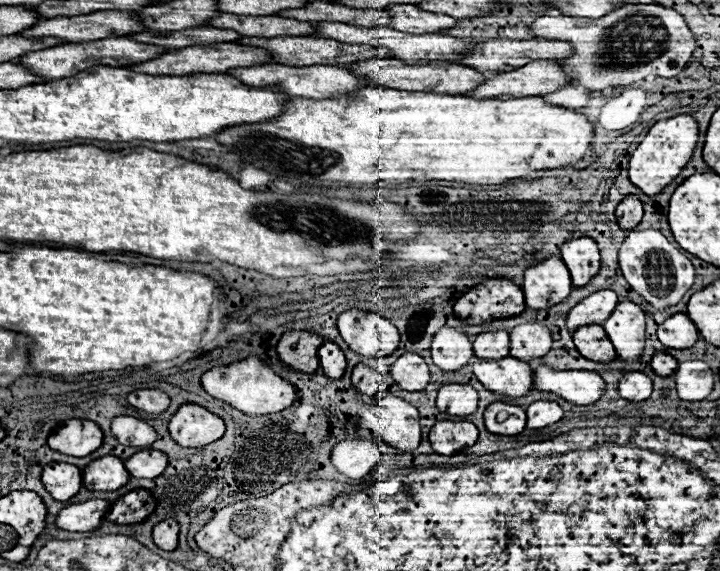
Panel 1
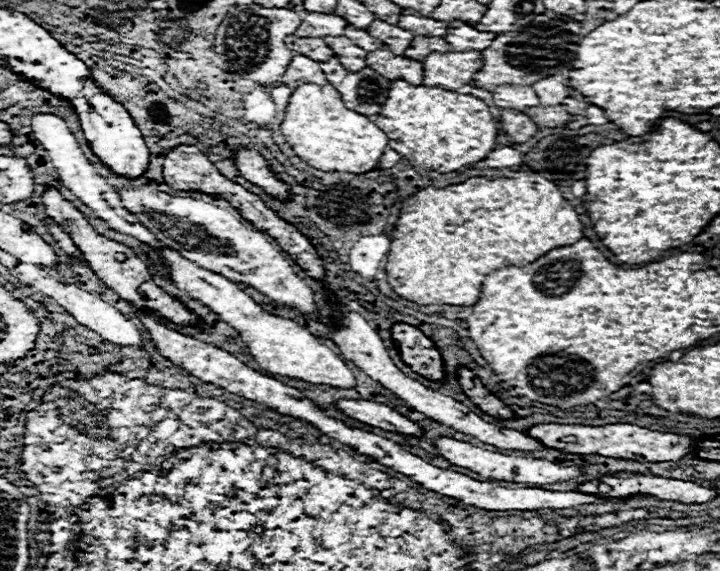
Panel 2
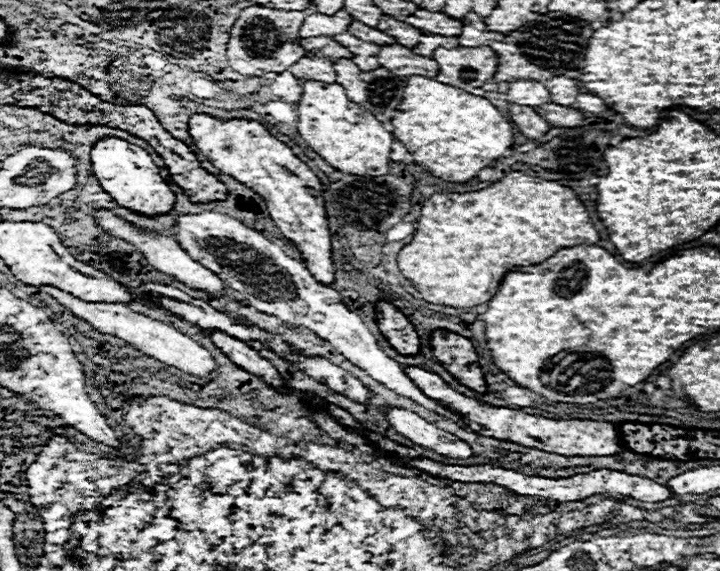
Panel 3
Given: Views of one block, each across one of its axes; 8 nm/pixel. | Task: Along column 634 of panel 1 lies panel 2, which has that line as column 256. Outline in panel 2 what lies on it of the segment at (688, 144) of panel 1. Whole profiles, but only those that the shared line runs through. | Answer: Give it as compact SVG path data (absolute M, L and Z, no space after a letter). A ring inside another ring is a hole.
M238 148L234 152L234 166L238 172L252 184L260 186L266 194L270 194L276 200L288 200L292 196L290 186L278 178L278 174L268 166L266 158L252 148Z

